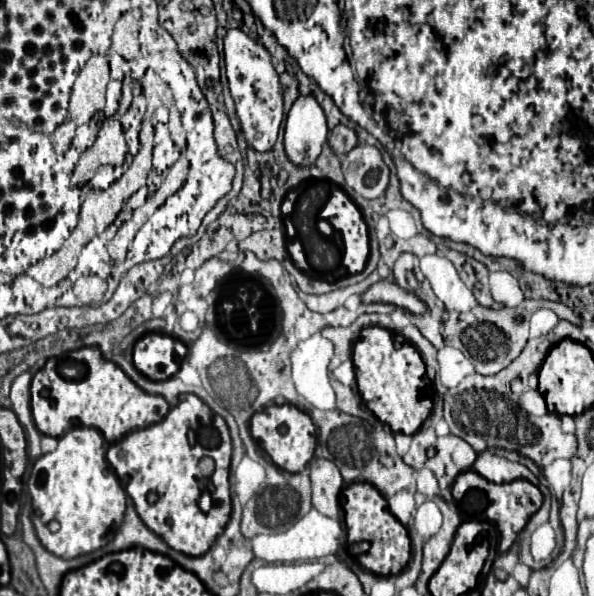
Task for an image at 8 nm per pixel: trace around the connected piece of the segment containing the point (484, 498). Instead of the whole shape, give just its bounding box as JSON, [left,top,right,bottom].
[453,470,543,552]

